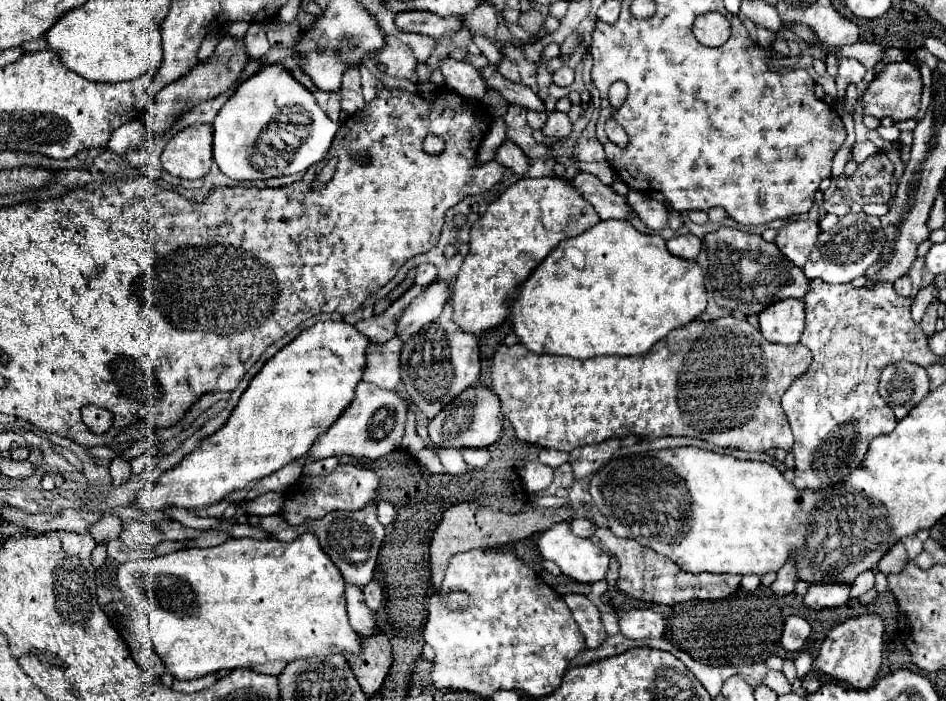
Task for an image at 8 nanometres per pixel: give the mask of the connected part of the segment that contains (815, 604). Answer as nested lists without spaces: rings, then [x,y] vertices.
[[[825,583],[825,585],[811,585],[809,591],[803,595],[803,605],[809,609],[829,609],[841,607],[849,599],[849,585],[845,583]]]

